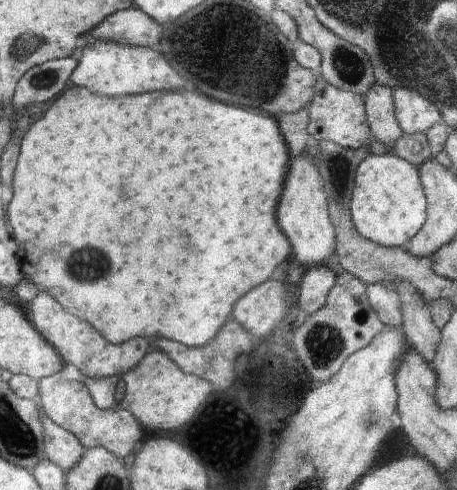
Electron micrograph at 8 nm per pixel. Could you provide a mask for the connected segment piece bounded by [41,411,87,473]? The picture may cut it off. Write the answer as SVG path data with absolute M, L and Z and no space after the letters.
M41 411L41 419L45 427L46 457L65 473L72 470L80 462L87 448L82 446L81 441L74 436L74 433L68 432L52 422L43 411Z

